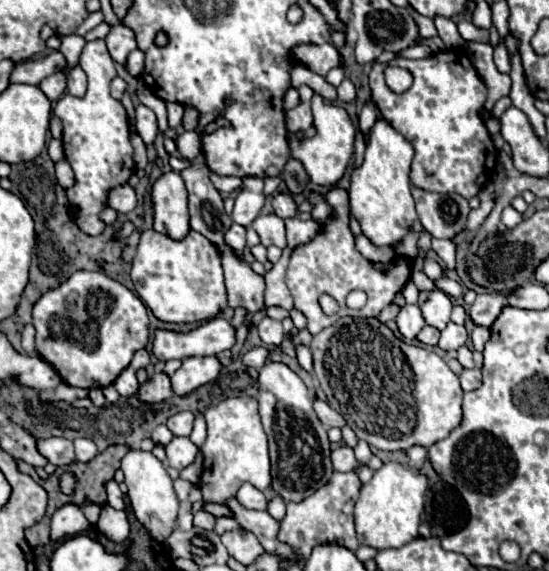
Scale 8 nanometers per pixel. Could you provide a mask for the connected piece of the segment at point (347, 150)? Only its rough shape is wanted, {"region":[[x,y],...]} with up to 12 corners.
{"region":[[312,97],[316,137],[290,137],[310,181],[330,189],[352,159],[356,127]]}

